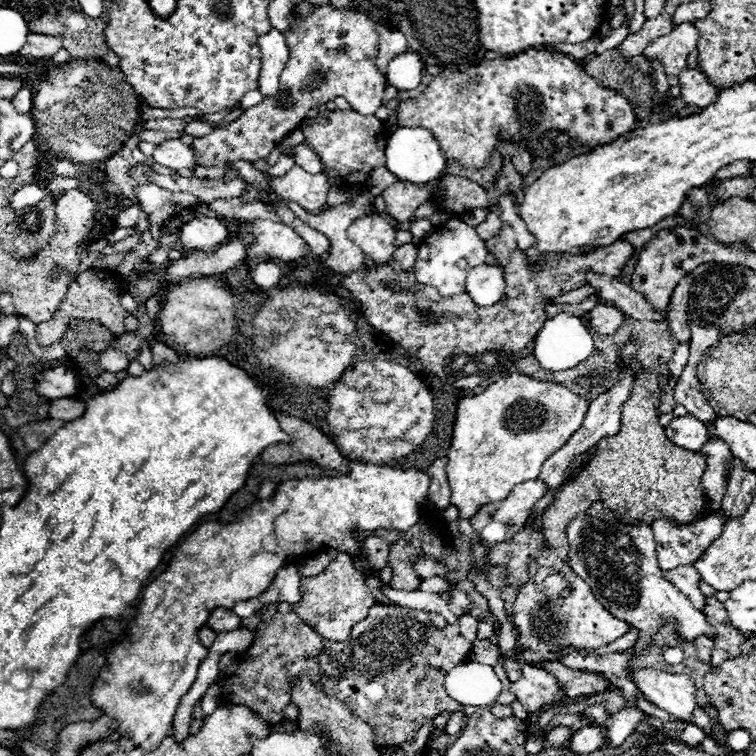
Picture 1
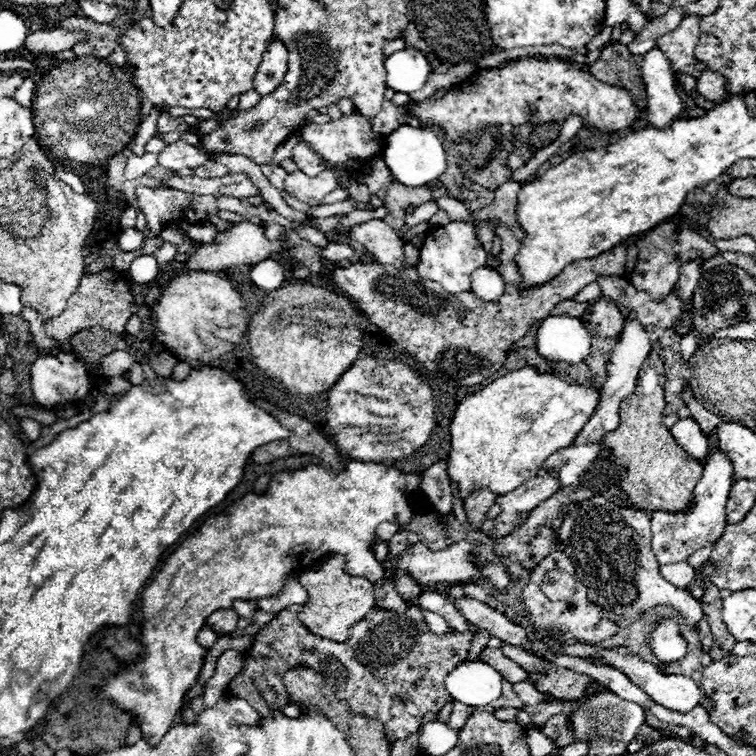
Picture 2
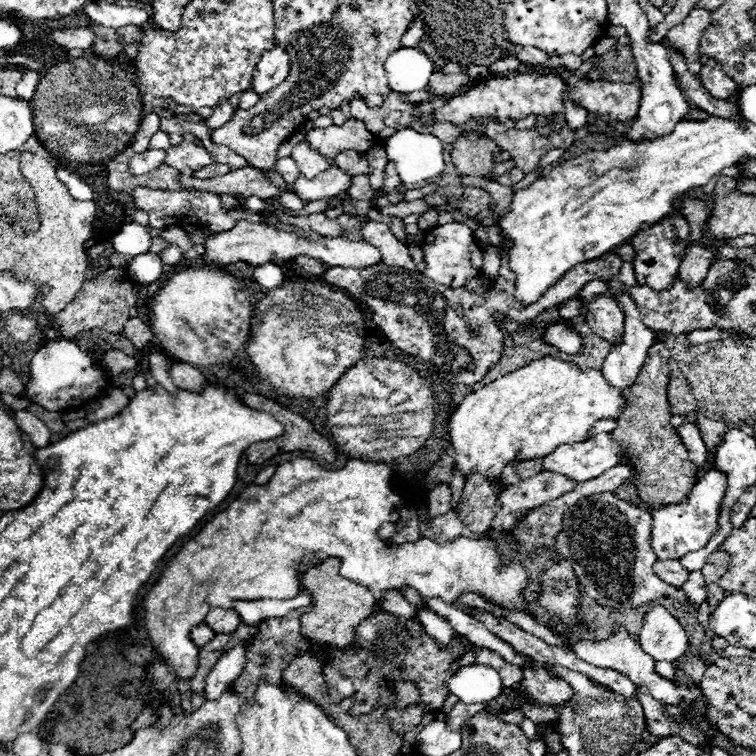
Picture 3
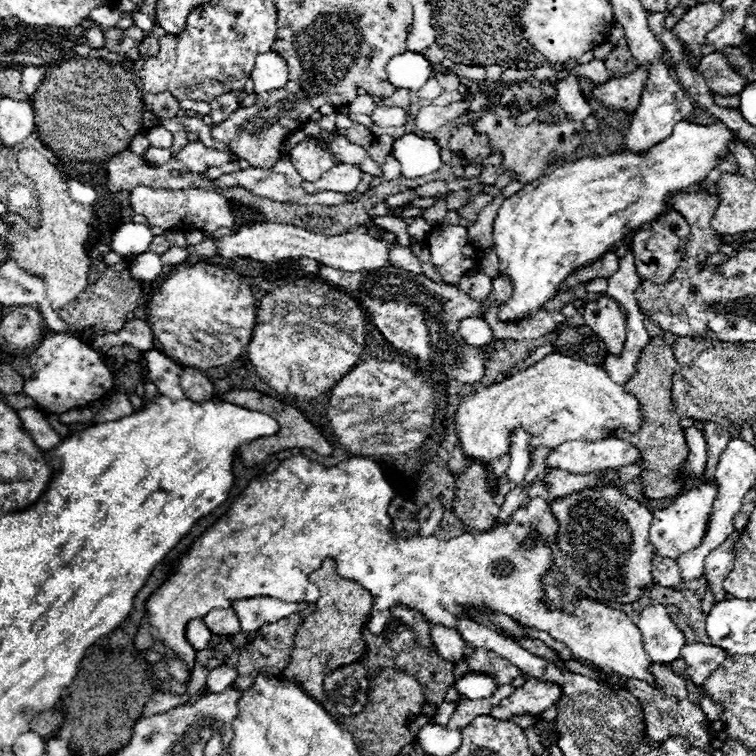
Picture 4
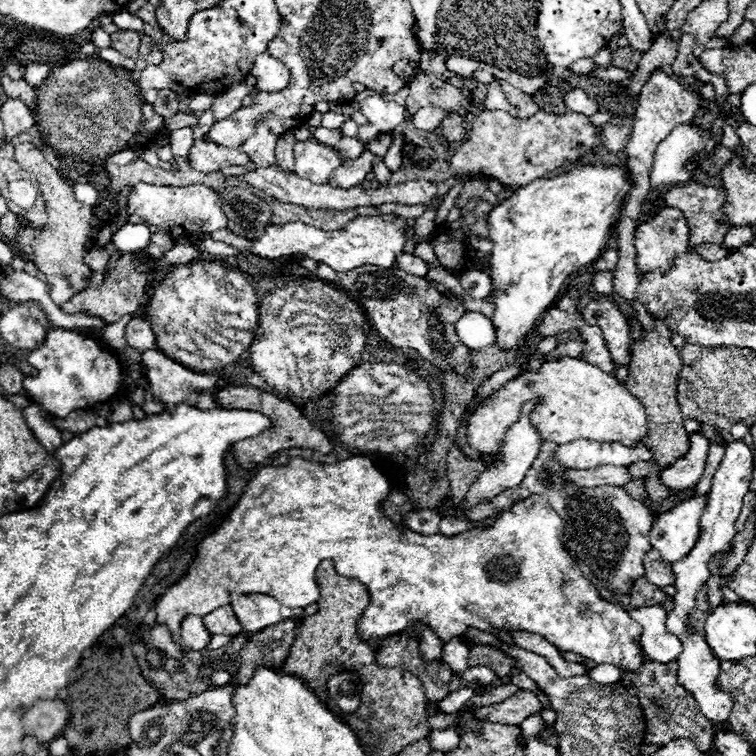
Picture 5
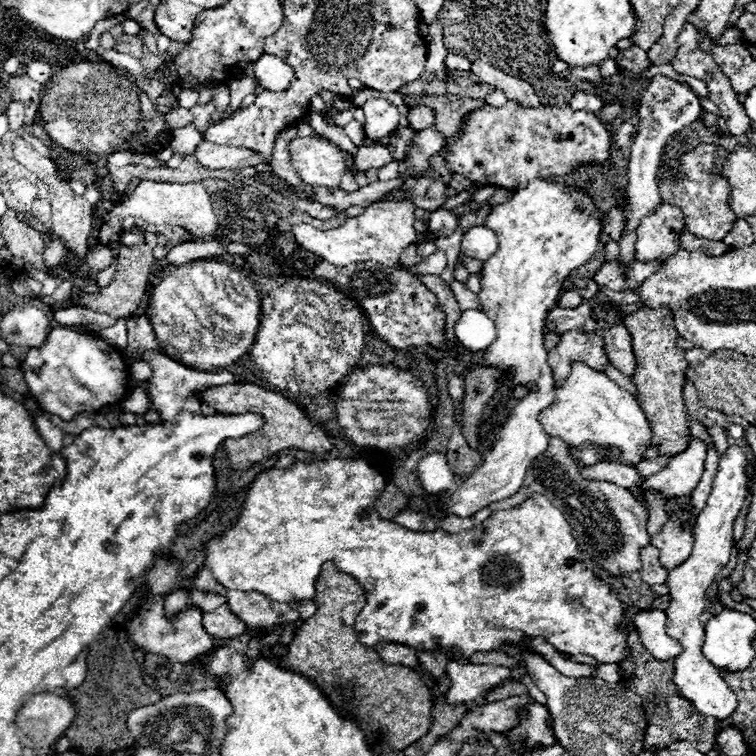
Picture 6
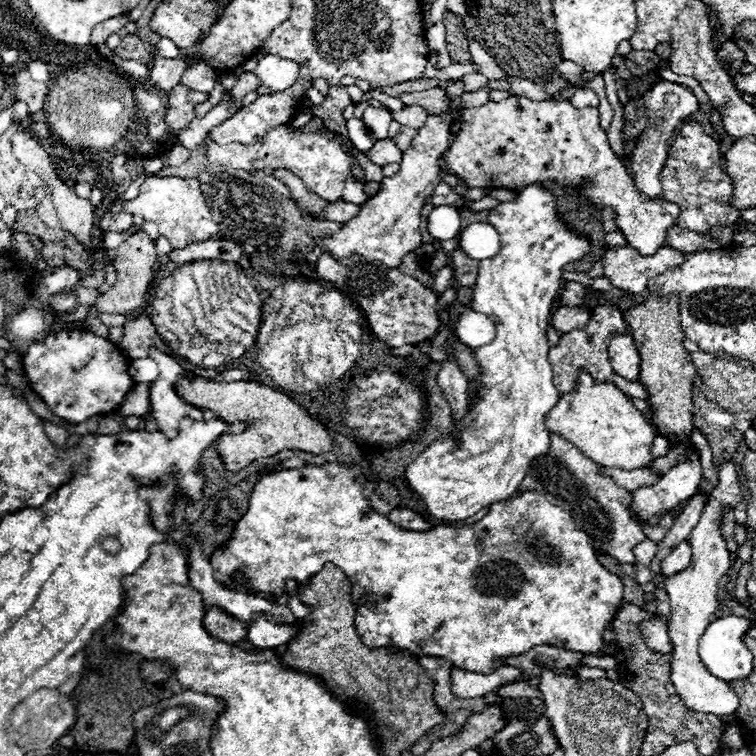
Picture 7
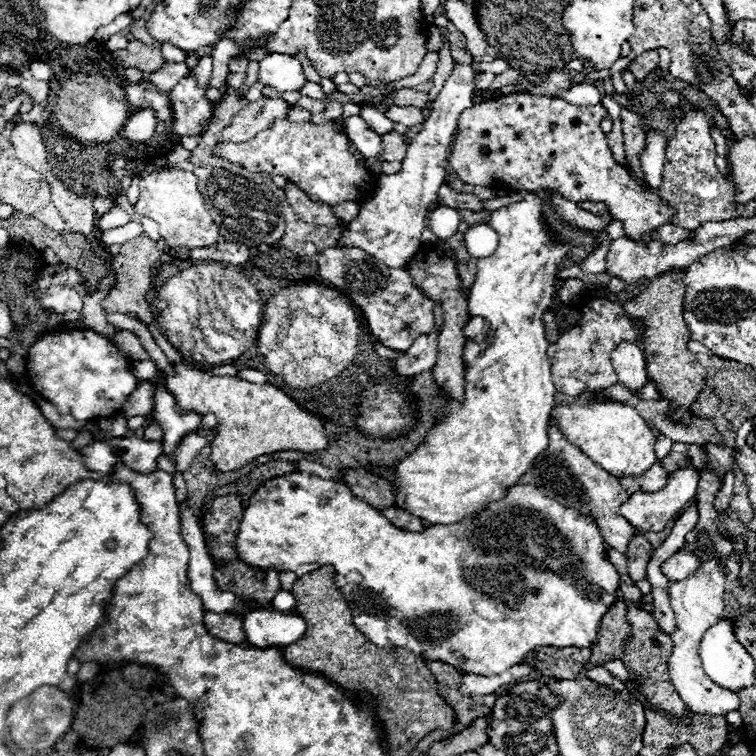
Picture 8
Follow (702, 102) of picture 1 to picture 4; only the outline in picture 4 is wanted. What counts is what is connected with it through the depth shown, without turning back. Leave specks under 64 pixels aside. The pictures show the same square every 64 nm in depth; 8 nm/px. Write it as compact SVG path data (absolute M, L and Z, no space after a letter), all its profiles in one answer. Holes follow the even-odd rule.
M708 54L700 58L698 72L704 76L708 88L720 96L734 96L740 94L746 82L728 66L728 60L720 54Z

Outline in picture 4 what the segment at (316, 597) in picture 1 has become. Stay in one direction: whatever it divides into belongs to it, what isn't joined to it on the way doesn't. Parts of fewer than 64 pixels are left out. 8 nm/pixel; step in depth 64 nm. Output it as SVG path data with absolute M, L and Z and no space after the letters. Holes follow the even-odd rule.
M332 558L324 560L318 570L310 574L310 582L318 588L320 598L316 600L316 610L304 618L294 638L294 652L290 664L284 668L282 676L296 682L306 690L316 702L322 704L324 696L324 676L342 664L356 662L364 654L364 642L360 630L372 610L372 594L358 582L340 578L336 574L336 562Z

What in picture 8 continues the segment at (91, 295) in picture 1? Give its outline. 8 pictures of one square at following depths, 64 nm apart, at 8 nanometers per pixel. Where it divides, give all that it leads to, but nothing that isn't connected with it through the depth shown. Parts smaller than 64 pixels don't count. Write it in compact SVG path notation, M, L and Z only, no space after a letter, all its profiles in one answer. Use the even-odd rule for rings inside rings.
M140 234L128 242L124 242L120 248L120 254L114 256L114 260L112 260L112 268L116 272L116 286L102 300L102 308L106 312L136 314L142 322L154 324L150 304L146 302L146 292L150 290L150 284L152 284L152 264L156 264L160 260L160 254L162 252L156 248L156 242L150 240L146 234Z

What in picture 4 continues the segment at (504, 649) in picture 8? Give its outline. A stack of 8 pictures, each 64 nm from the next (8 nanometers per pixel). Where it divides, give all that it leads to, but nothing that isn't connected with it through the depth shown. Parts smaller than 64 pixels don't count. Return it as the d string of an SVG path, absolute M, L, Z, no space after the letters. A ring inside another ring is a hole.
M304 456L284 460L272 474L252 480L244 494L232 502L230 510L208 526L200 540L196 538L192 542L190 550L178 560L176 570L148 598L146 608L150 626L158 630L158 640L186 664L188 672L192 672L196 650L186 640L186 624L192 618L204 618L212 608L230 608L230 604L240 598L270 596L284 602L316 602L318 590L308 582L308 574L320 568L324 558L334 558L342 578L352 578L372 592L374 606L366 620L366 626L372 632L380 632L388 622L396 620L390 614L392 604L408 604L424 614L426 620L448 628L456 628L456 616L466 616L464 606L476 608L476 604L486 604L490 610L508 614L522 624L548 632L552 638L564 642L578 660L592 662L596 668L612 668L620 676L644 680L650 686L656 686L650 672L652 660L642 648L640 630L626 618L626 614L588 598L576 602L574 614L564 614L560 610L550 610L542 600L540 578L550 566L550 546L558 534L558 522L544 500L536 498L524 508L518 508L508 526L498 524L490 532L466 532L454 540L436 540L434 536L414 536L402 540L390 530L392 522L388 516L388 506L392 498L392 486L388 484L382 468L370 458L350 458L334 468L324 468ZM530 530L540 534L532 548L526 546Z

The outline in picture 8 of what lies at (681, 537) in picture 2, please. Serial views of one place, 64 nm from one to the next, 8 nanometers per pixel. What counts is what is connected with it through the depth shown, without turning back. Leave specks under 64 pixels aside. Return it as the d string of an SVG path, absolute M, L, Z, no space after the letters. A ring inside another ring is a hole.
M680 548L676 554L672 554L668 560L662 562L662 572L668 580L684 580L690 572L698 568L698 558L692 552L686 552Z

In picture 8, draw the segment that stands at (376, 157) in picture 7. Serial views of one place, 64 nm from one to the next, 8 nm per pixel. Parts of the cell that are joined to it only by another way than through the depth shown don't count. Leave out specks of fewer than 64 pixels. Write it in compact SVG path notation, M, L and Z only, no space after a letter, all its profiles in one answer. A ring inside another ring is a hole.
M388 132L382 136L382 154L380 154L380 162L402 162L404 154L406 154L406 144L404 144L404 136L396 134L396 132Z

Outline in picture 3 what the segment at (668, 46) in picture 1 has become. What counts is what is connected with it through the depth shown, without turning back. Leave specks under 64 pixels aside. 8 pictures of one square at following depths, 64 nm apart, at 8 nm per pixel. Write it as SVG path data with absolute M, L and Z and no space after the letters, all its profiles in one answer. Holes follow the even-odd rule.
M692 10L682 24L678 24L676 28L672 28L664 40L684 56L686 64L690 62L698 62L698 44L700 44L700 36L704 32L704 28L710 24L710 12L706 10Z

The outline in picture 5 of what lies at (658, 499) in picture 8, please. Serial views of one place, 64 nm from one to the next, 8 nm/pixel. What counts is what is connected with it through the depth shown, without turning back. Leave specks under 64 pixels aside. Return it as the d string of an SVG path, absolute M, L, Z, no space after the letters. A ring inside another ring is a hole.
M692 432L688 440L690 440L688 454L680 458L676 464L672 464L670 468L666 468L664 474L660 474L664 484L668 484L668 488L672 490L692 488L700 480L706 466L706 452L708 452L706 436Z

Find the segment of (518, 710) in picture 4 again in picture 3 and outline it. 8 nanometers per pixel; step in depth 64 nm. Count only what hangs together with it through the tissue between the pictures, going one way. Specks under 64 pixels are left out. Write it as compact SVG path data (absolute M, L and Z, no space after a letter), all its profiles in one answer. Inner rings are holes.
M532 660L532 668L524 668L522 688L536 704L564 704L574 696L568 682L550 674L546 666L536 660Z

